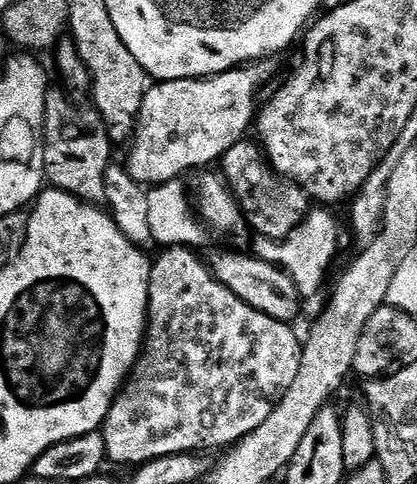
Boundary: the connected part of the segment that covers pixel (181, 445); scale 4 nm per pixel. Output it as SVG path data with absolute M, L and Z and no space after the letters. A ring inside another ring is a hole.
M164 248L160 250L161 254L157 256L156 262L151 263L152 271L148 277L148 320L144 331L144 340L140 347L140 356L132 365L131 371L124 383L120 387L120 392L112 402L112 407L107 416L104 417L102 433L104 435L104 452L109 463L117 462L120 466L135 468L149 462L155 458L164 456L174 456L175 454L191 454L193 452L212 452L219 446L231 448L254 428L258 428L274 412L274 408L279 404L281 396L294 384L294 376L298 376L298 364L300 363L300 351L302 349L301 339L296 339L293 328L287 322L280 322L272 319L270 315L264 315L256 311L249 304L228 290L223 284L216 281L209 271L209 267L191 249L188 248ZM190 260L192 262L192 306L186 304L190 296Z

